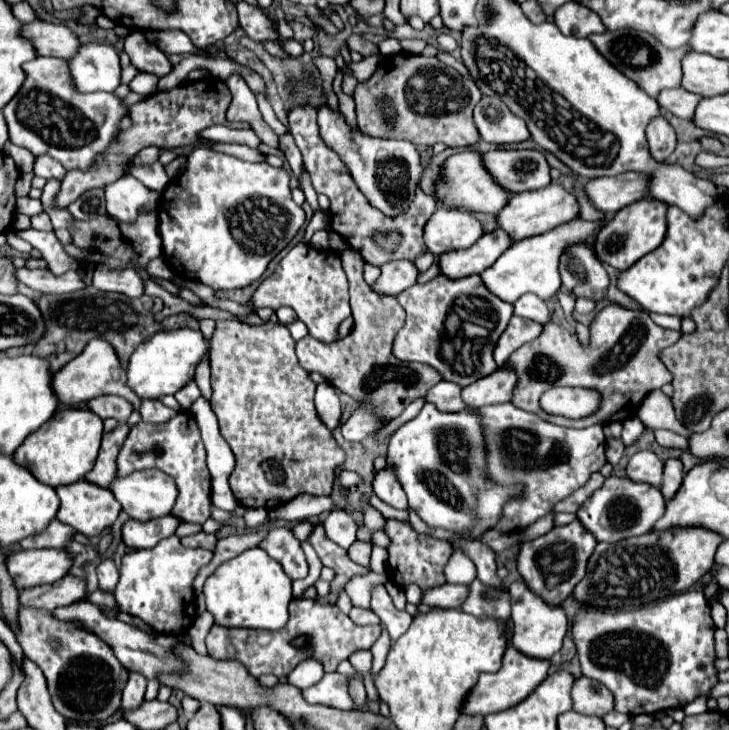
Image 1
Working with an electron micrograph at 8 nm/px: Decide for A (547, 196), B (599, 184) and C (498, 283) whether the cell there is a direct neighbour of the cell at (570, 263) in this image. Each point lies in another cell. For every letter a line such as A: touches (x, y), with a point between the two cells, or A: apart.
A: apart
B: apart
C: touches (559, 261)

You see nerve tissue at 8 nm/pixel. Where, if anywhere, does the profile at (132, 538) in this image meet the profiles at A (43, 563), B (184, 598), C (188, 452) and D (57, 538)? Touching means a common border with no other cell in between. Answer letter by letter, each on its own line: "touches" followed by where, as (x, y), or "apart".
A: apart
B: touches (153, 546)
C: touches (175, 517)
D: apart

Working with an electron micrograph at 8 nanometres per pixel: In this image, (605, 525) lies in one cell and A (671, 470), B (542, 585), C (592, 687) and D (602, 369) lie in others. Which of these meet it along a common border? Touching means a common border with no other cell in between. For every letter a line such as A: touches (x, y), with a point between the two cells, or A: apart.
A: touches (662, 494)
B: touches (588, 530)
C: apart
D: apart

